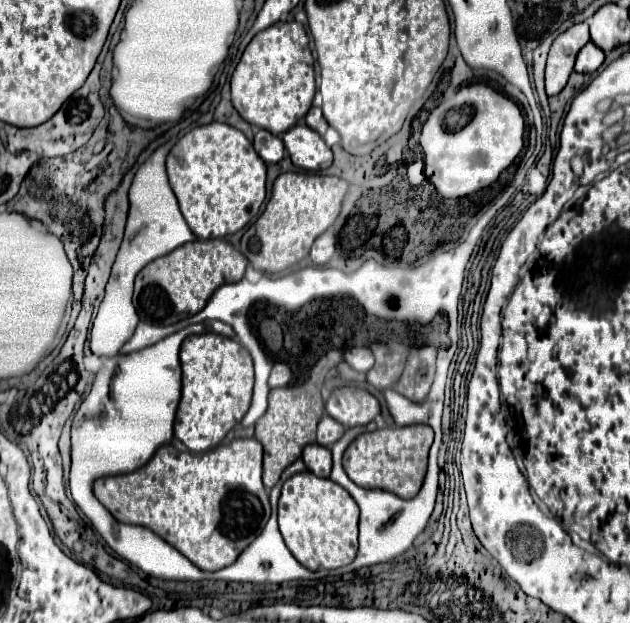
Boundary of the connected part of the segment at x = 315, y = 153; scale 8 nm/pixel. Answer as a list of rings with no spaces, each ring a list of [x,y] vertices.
[[[294,125],[282,135],[282,141],[296,167],[302,167],[306,171],[320,171],[332,163],[330,147],[316,131],[306,125]]]

